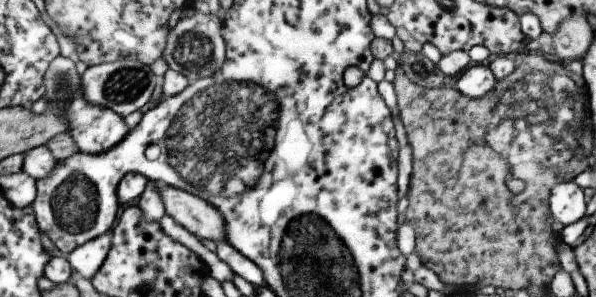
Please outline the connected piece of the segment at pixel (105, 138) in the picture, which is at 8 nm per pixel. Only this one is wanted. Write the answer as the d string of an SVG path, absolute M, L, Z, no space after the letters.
M58 55L48 64L48 68L44 72L45 92L42 96L47 102L45 113L57 113L58 116L66 118L66 122L68 122L67 133L77 146L78 151L84 152L84 154L100 154L100 152L106 152L112 146L116 146L129 130L124 124L123 117L114 114L110 108L98 106L98 104L88 104L82 98L80 74L76 72L74 63L74 58Z

